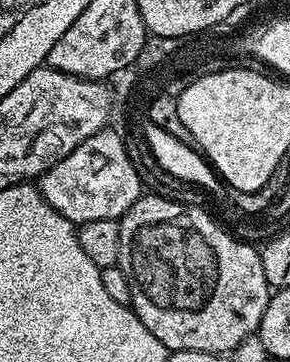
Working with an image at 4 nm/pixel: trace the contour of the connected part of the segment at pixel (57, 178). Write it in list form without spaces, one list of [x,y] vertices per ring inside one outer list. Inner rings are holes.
[[[104,129],[93,133],[69,157],[57,161],[53,169],[40,175],[37,186],[45,201],[61,213],[69,222],[76,225],[102,219],[119,219],[144,194],[143,182],[137,177],[137,169],[133,169],[133,161],[129,161],[129,153],[125,153],[123,136],[117,130]]]

